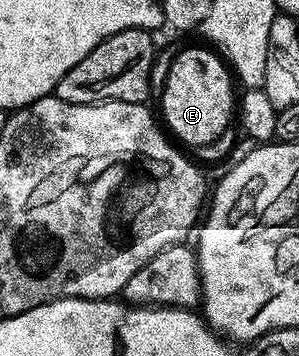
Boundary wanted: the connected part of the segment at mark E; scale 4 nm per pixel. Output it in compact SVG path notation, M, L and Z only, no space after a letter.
M210 47L207 48L187 48L177 53L163 84L162 123L180 145L192 144L195 150L213 142L217 134L232 127L233 109L237 104L237 92L231 89L233 76L228 65Z

